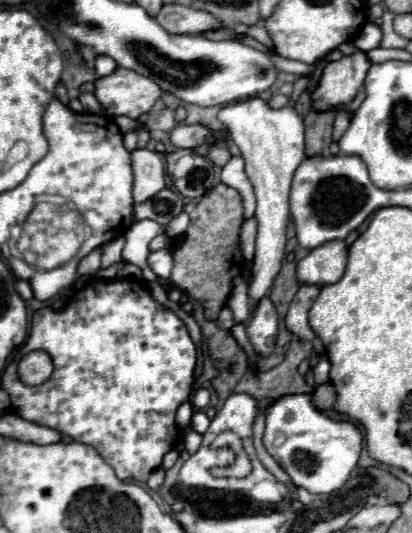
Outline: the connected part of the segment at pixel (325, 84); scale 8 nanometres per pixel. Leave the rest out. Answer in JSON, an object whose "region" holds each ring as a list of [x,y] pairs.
{"region":[[[362,50],[336,62],[328,62],[318,88],[312,92],[312,106],[316,110],[328,110],[354,100],[370,66],[372,62]]]}

